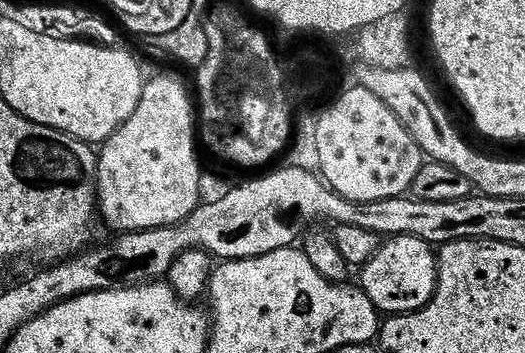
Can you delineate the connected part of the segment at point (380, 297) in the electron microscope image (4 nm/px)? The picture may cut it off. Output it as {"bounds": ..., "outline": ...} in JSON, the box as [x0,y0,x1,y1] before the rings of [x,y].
{"bounds":[361,233,438,316],"outline":[[[409,233],[400,235],[402,236],[391,247],[383,246],[361,268],[361,290],[365,291],[375,309],[387,316],[427,307],[438,288],[438,261],[431,244]]]}

